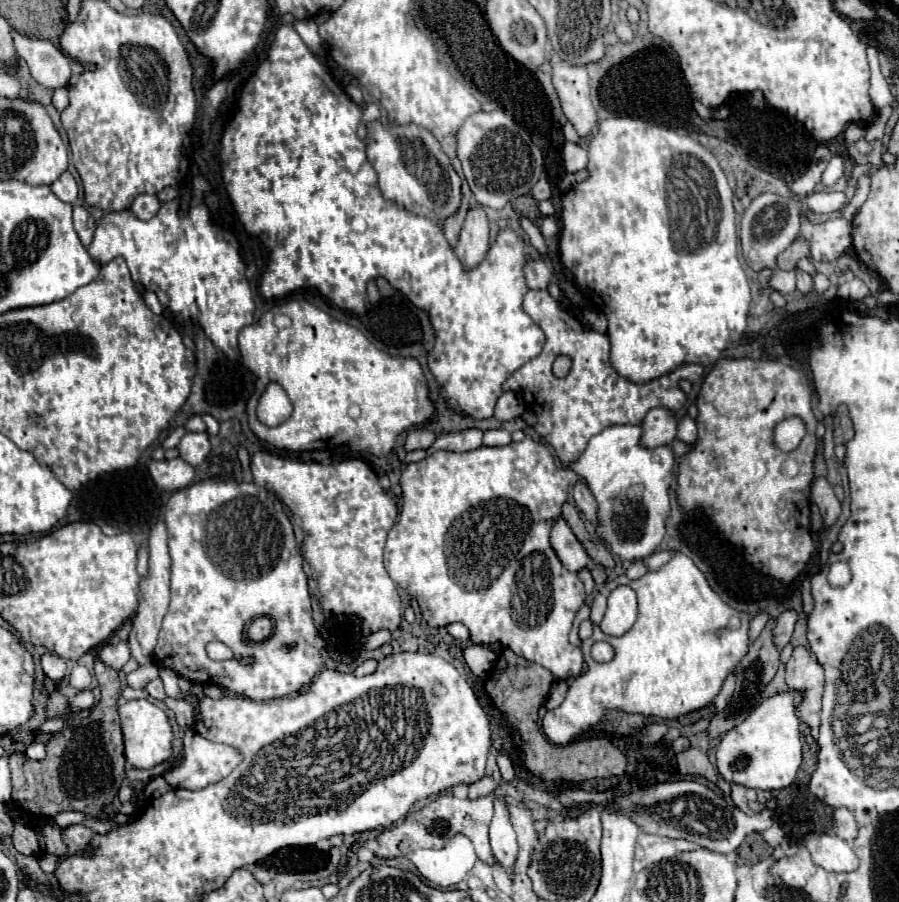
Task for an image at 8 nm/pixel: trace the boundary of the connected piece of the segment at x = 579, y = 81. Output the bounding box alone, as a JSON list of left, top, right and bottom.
[552,53,598,139]

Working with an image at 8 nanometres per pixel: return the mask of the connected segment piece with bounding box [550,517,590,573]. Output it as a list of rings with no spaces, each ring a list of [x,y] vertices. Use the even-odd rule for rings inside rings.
[[[562,517],[554,519],[552,531],[550,531],[550,543],[552,543],[552,549],[556,551],[558,559],[562,561],[562,565],[568,571],[576,571],[578,573],[580,569],[584,569],[584,567],[590,565],[590,559],[588,559],[584,547],[572,535],[570,527],[564,523]]]

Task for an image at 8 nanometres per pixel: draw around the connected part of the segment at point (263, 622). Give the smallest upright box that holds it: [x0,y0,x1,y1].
[248,617,272,643]

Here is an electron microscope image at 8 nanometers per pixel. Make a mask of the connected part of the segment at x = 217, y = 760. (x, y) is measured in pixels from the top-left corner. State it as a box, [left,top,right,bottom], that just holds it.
[164,731,240,791]

